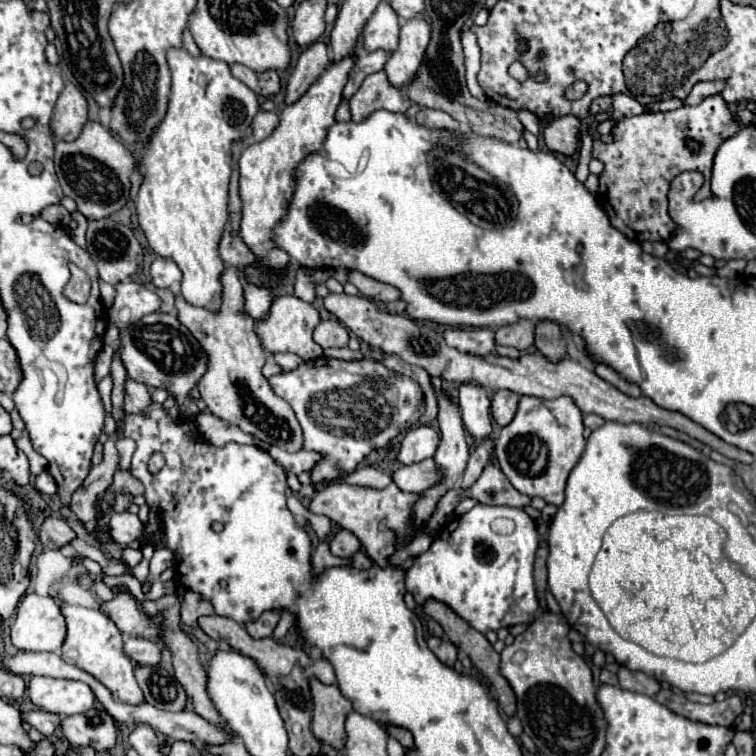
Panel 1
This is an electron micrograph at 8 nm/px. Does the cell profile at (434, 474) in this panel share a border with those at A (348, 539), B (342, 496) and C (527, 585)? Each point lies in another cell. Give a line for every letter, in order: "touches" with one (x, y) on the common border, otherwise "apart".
A: apart
B: touches (405, 491)
C: apart

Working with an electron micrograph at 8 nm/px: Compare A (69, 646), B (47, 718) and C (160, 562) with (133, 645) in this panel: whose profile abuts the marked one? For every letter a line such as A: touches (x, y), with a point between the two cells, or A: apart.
A: touches (127, 654)
B: apart
C: apart

